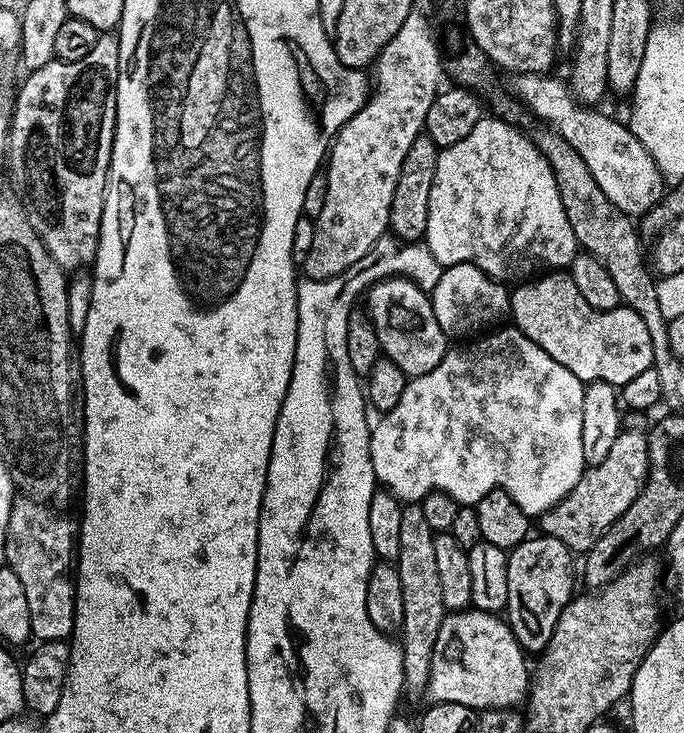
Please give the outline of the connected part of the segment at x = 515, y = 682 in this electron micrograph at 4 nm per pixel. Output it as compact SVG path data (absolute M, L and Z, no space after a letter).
M465 610L445 615L442 630L438 630L438 642L434 642L434 654L430 662L430 678L426 689L429 701L437 704L461 704L467 708L516 708L525 703L530 687L530 676L524 673L526 653L514 638L507 619L491 612Z

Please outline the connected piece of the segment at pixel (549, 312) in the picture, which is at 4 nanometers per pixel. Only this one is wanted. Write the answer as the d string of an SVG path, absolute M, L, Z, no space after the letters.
M552 270L527 282L517 283L510 292L510 316L516 319L513 320L515 327L526 334L526 338L542 346L542 350L546 350L554 362L562 362L570 374L585 382L604 380L613 386L622 386L630 382L630 378L642 374L642 370L653 367L654 346L650 342L650 330L646 330L646 322L642 322L634 310L623 306L605 312L590 306L590 302L582 298L578 286L574 286L571 275L563 271Z

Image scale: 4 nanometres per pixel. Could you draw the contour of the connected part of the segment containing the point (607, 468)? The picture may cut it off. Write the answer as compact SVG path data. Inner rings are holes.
M621 430L610 454L594 466L585 467L582 478L558 506L538 517L539 531L558 538L573 554L589 552L606 530L638 498L648 477L648 438L644 432Z

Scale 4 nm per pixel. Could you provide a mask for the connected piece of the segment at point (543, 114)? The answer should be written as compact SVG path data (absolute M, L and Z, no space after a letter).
M521 72L511 79L510 88L516 99L531 115L533 112L540 119L537 121L555 128L562 138L566 138L566 142L570 142L570 146L574 146L574 150L578 150L582 162L586 162L590 174L594 174L594 182L602 186L602 194L606 194L606 198L610 198L618 210L639 218L660 201L666 181L646 146L638 142L627 123L619 124L614 117L596 112L600 110L595 107L582 106L572 95L567 83L563 79L555 80L552 74Z

